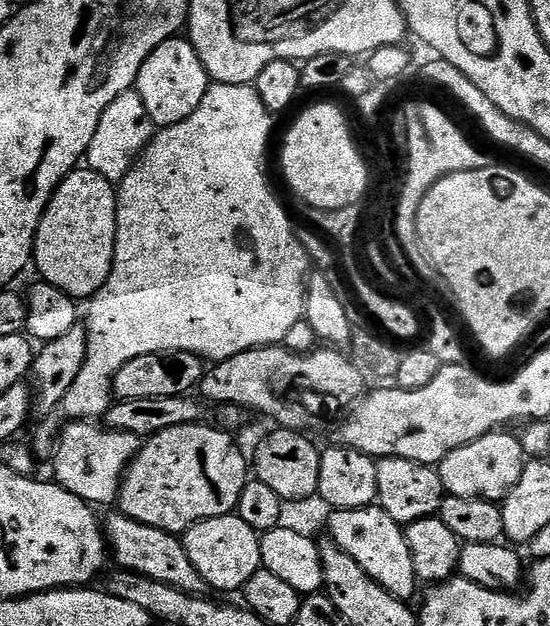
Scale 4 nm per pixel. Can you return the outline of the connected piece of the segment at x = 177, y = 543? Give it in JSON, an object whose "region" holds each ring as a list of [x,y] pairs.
{"region":[[[114,512],[109,519],[106,517],[103,526],[111,539],[112,549],[113,546],[117,549],[117,558],[121,561],[118,563],[124,569],[143,574],[146,578],[153,578],[156,582],[165,582],[188,594],[201,596],[206,593],[207,583],[191,564],[185,551],[185,543],[178,535],[167,530],[157,530],[120,512]]]}

